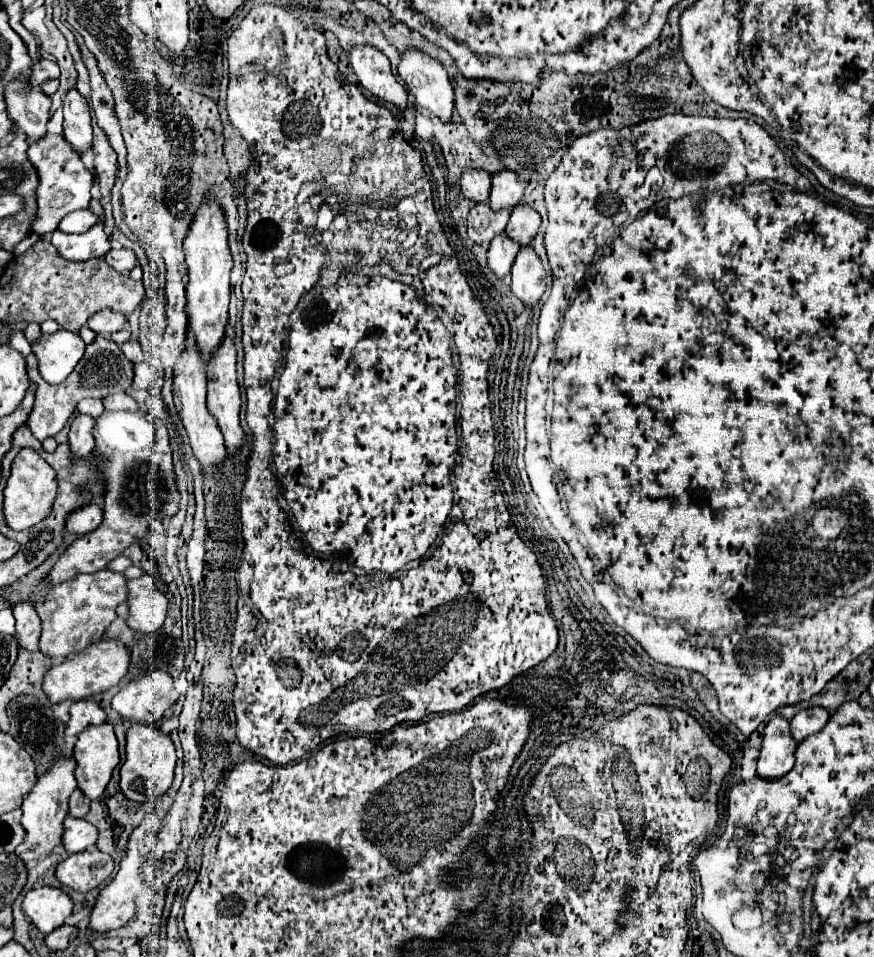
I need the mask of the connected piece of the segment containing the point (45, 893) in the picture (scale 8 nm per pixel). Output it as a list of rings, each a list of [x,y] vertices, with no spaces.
[[[34,887],[24,895],[22,911],[38,931],[48,935],[72,913],[72,899],[56,887]]]

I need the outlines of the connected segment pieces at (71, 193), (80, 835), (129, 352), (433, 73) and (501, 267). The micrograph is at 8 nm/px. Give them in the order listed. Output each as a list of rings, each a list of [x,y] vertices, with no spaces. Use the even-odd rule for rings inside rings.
[[[46,135],[42,141],[36,141],[28,147],[28,161],[38,171],[38,189],[36,189],[36,201],[38,211],[36,219],[32,223],[34,233],[46,235],[52,233],[60,219],[68,213],[74,213],[78,209],[86,209],[90,203],[90,187],[92,187],[92,175],[84,167],[78,153],[74,153],[62,135]]]
[[[74,817],[64,819],[62,845],[67,853],[86,851],[96,841],[98,841],[98,829],[92,823],[88,823],[86,819],[74,819]]]
[[[130,339],[130,341],[126,341],[126,343],[122,345],[122,353],[124,353],[132,363],[142,363],[142,361],[144,361],[144,355],[142,355],[142,351],[140,351],[140,343],[134,341],[134,339]]]
[[[416,47],[400,53],[398,77],[406,83],[412,99],[432,111],[442,121],[450,121],[454,109],[454,89],[446,69]]]
[[[500,233],[498,237],[492,239],[490,249],[488,249],[488,265],[496,273],[496,277],[506,279],[510,273],[510,265],[514,263],[514,257],[518,253],[520,245],[510,239],[506,233]]]

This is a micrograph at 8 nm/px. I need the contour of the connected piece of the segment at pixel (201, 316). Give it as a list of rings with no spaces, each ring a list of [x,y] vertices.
[[[208,195],[198,211],[194,213],[194,219],[188,227],[188,233],[184,237],[184,257],[188,265],[190,283],[186,287],[186,313],[188,313],[188,325],[194,331],[196,345],[208,361],[210,353],[214,353],[214,347],[220,345],[224,337],[224,329],[228,325],[228,301],[230,301],[230,269],[232,269],[232,255],[228,247],[228,227],[226,227],[226,215],[224,209],[214,201],[212,195]]]

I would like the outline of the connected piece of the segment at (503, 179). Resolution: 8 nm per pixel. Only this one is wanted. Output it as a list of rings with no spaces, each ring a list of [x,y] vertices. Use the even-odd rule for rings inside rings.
[[[500,171],[492,175],[492,191],[490,191],[490,207],[492,209],[512,209],[524,197],[524,181],[514,171]]]

